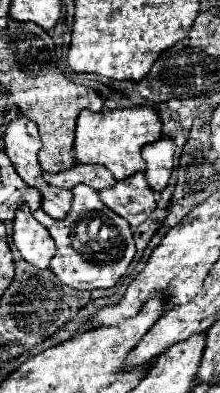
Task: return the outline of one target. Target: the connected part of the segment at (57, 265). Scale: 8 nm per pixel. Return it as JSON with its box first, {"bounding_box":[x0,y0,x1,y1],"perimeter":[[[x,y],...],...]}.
{"bounding_box":[33,186,135,290],"perimeter":[[[75,186],[73,208],[65,220],[55,220],[43,210],[35,210],[33,216],[49,230],[57,244],[57,254],[51,260],[51,272],[75,290],[97,290],[113,288],[127,272],[135,256],[135,240],[131,226],[109,210],[95,190],[89,186]]]}

